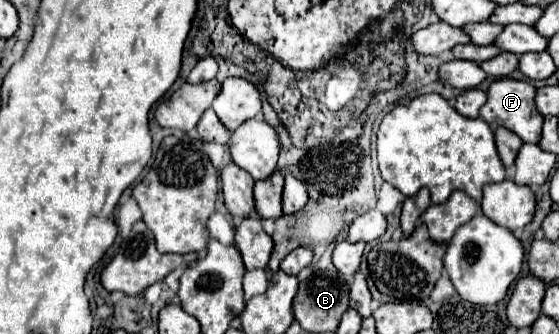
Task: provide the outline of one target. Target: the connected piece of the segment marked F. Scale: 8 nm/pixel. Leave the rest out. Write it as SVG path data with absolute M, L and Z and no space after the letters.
M497 79L489 87L489 99L481 107L481 119L485 119L491 127L507 127L509 131L517 133L525 143L539 143L541 137L541 125L543 117L535 109L535 87L527 81L515 81L515 79Z

